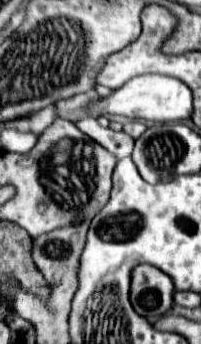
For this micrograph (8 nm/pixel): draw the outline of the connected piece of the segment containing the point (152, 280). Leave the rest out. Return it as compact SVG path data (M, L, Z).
M137 265L131 273L131 303L141 317L161 317L173 307L175 285L153 265Z

